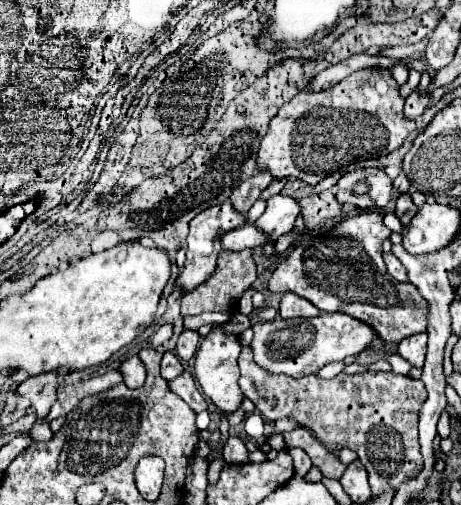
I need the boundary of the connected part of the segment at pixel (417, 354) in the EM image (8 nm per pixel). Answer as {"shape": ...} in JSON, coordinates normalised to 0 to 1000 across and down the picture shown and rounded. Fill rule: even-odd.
{"shape":[[[924,657],[915,661],[898,661],[898,665],[885,665],[876,669],[868,681],[863,681],[863,701],[872,709],[881,709],[894,725],[915,725],[920,721],[920,701],[924,701]]]}

